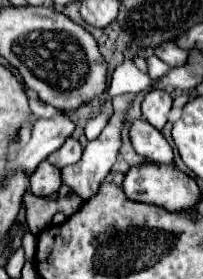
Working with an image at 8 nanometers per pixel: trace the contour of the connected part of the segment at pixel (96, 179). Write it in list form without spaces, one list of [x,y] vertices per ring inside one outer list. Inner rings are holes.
[[[124,93],[124,95],[118,95],[112,99],[112,107],[114,107],[114,113],[108,121],[108,125],[104,127],[104,131],[94,139],[90,141],[86,147],[84,147],[84,153],[82,153],[82,159],[74,165],[66,165],[62,169],[62,183],[68,185],[74,193],[78,193],[84,201],[88,197],[92,197],[96,193],[96,189],[100,187],[100,183],[104,181],[104,177],[108,175],[108,171],[112,169],[112,165],[116,163],[116,157],[118,157],[118,149],[122,147],[122,127],[124,127],[124,117],[132,105],[132,101],[136,99],[136,93]]]

